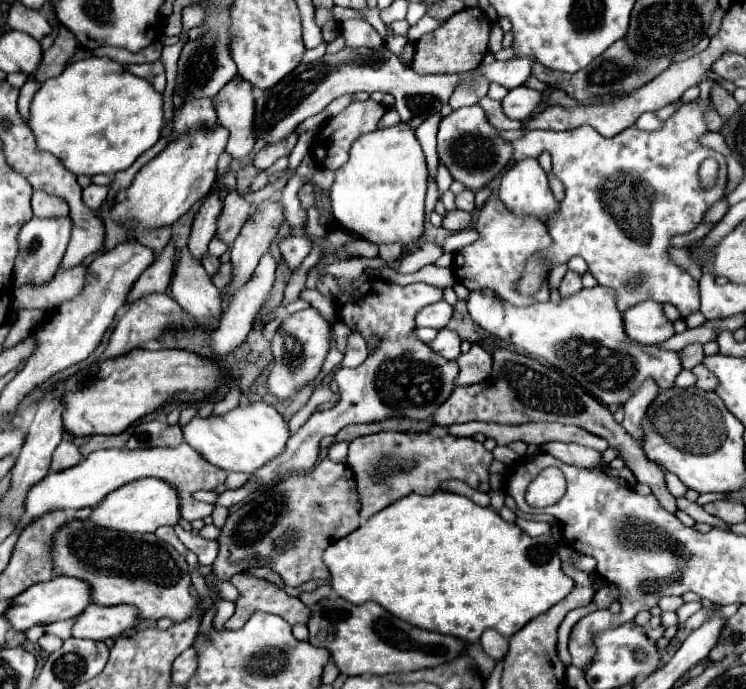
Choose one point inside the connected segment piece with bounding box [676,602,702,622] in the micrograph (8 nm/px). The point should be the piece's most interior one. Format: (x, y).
(689, 608)

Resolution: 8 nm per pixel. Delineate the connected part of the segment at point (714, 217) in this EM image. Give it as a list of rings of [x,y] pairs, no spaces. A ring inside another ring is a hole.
[[[727,199],[718,201],[718,204],[714,204],[714,206],[708,210],[704,222],[718,222],[718,220],[722,220],[722,216],[726,214],[728,208]]]

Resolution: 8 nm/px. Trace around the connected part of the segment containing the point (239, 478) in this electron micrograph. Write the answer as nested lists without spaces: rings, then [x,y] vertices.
[[[231,472],[227,476],[225,485],[228,489],[237,489],[244,485],[248,481],[249,477],[250,474]]]

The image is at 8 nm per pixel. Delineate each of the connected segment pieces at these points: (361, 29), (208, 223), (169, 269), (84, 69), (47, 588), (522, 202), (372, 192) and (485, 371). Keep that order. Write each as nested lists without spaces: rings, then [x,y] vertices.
[[[362,20],[340,22],[340,34],[346,40],[346,46],[376,48],[376,46],[384,44],[384,40],[380,38],[380,34],[368,22],[362,22]]]
[[[212,188],[212,192],[206,196],[202,208],[198,210],[190,234],[188,248],[194,254],[194,258],[202,258],[208,250],[208,242],[216,234],[216,222],[218,216],[222,214],[222,198],[218,196],[218,188]]]
[[[168,242],[164,252],[158,256],[158,260],[154,260],[154,264],[150,268],[146,268],[140,274],[140,278],[134,282],[126,302],[134,304],[144,296],[150,296],[156,292],[166,292],[166,288],[170,286],[170,280],[172,280],[172,272],[174,272],[174,244]]]
[[[94,56],[66,66],[60,76],[50,78],[40,86],[30,104],[28,124],[34,132],[38,152],[54,154],[66,166],[66,170],[74,172],[76,176],[114,176],[116,172],[130,168],[142,152],[146,152],[158,142],[164,124],[162,94],[158,94],[148,80],[126,72],[116,60],[108,56]]]
[[[60,574],[54,580],[34,584],[26,592],[18,594],[12,600],[12,606],[6,610],[6,618],[10,620],[14,630],[24,632],[32,626],[42,626],[42,624],[52,624],[52,622],[76,618],[86,610],[86,606],[90,602],[92,602],[92,586],[88,582],[82,582],[80,578],[72,578],[72,576],[66,578]]]
[[[536,158],[514,162],[504,172],[498,194],[506,208],[516,216],[536,216],[546,222],[558,212],[558,200]]]
[[[400,122],[374,134],[364,134],[352,144],[348,162],[336,170],[330,188],[334,218],[342,228],[374,244],[400,242],[410,250],[424,234],[426,182],[426,158],[408,124]]]
[[[472,344],[470,352],[460,354],[456,364],[460,368],[456,384],[460,384],[460,386],[482,382],[482,380],[486,380],[490,376],[490,370],[492,370],[490,354],[478,344]]]

